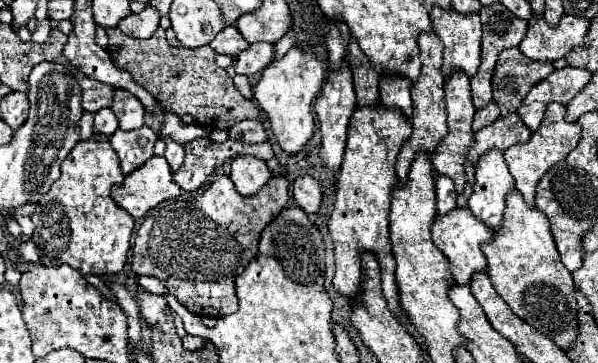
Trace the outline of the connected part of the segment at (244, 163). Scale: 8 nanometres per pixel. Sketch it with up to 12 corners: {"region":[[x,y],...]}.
{"region":[[236,156],[230,178],[244,196],[256,194],[272,174],[266,160]]}

